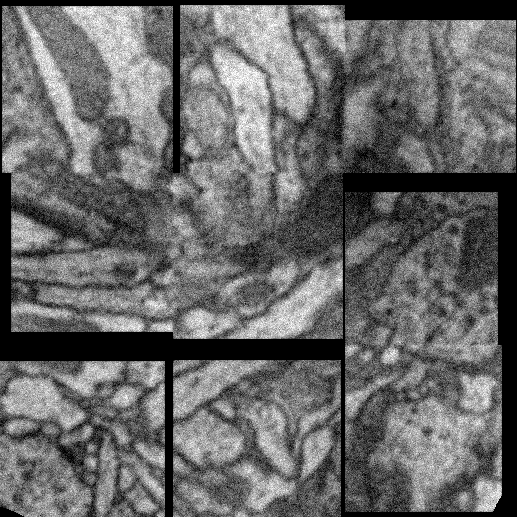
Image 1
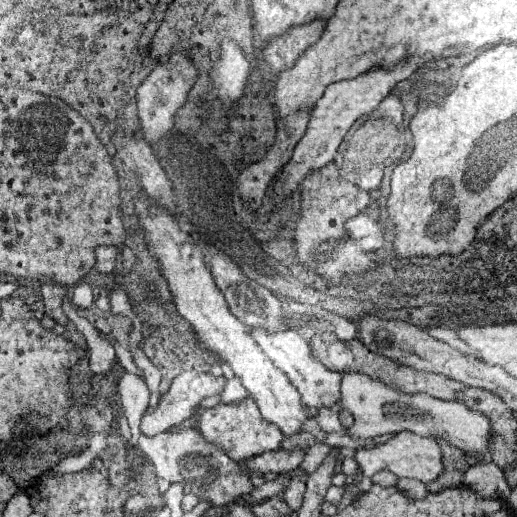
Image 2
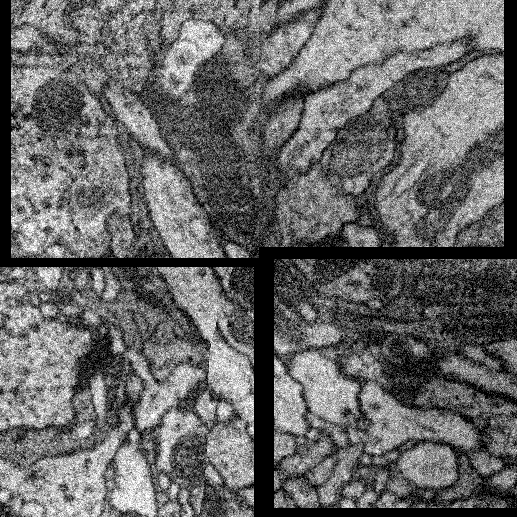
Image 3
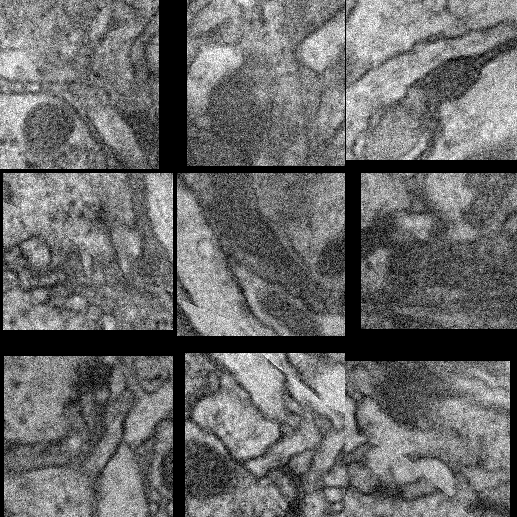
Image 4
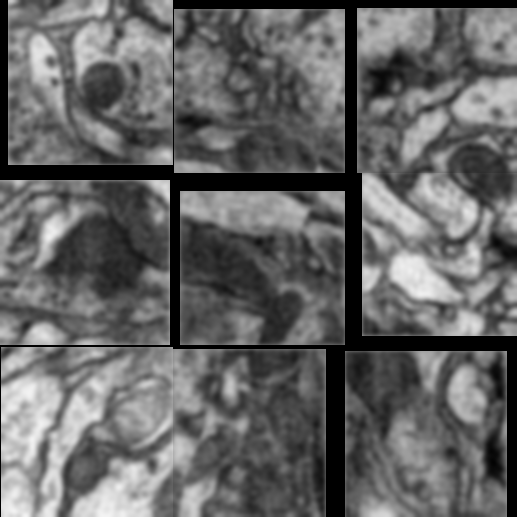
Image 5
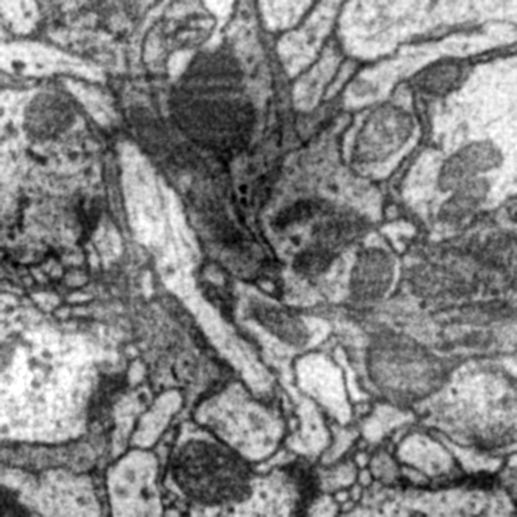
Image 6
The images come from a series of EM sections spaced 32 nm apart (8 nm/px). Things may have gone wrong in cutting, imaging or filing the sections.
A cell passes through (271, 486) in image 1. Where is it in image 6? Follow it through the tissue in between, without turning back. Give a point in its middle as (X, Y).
(223, 495)

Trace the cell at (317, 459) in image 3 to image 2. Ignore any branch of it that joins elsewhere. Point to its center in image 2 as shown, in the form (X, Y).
(278, 462)

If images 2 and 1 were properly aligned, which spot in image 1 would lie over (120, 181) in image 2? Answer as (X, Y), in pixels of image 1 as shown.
(396, 259)

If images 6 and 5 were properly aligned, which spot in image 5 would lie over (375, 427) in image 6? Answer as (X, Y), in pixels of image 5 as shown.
(467, 328)

